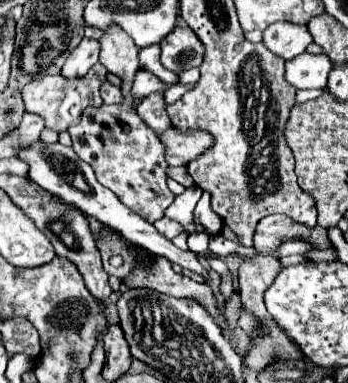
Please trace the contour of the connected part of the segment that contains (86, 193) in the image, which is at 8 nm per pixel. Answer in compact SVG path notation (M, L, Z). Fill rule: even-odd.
M38 141L38 143L34 143L34 147L22 151L22 155L18 155L18 157L30 165L30 179L32 179L36 185L40 185L42 189L46 189L48 193L56 195L58 199L62 199L62 201L66 201L66 203L70 203L70 205L74 205L74 207L78 207L78 209L80 209L82 213L86 213L86 215L96 217L100 223L104 223L104 225L108 225L108 227L120 231L128 241L132 241L132 243L144 247L144 249L148 249L150 253L162 255L162 257L170 259L172 263L178 263L180 267L186 267L186 269L190 269L190 271L196 271L196 273L206 275L204 267L198 263L198 259L196 259L196 255L194 255L192 251L180 251L178 247L174 247L172 241L168 241L166 237L162 237L162 235L154 229L152 223L146 223L142 217L134 215L128 207L124 207L124 205L118 201L118 197L114 197L114 195L110 193L110 189L102 187L102 185L96 181L92 167L90 167L88 163L82 163L82 161L76 157L76 153L74 153L72 147L64 147L64 145L60 145L60 143L46 145L46 143Z

